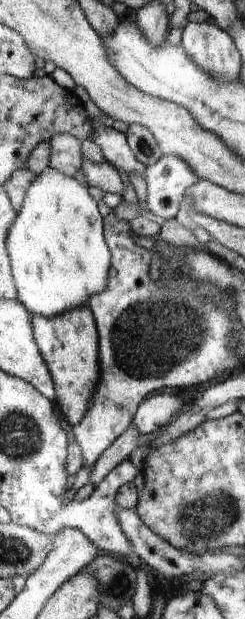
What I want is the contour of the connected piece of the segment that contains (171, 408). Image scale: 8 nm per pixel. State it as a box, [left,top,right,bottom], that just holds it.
[133,391,184,434]

